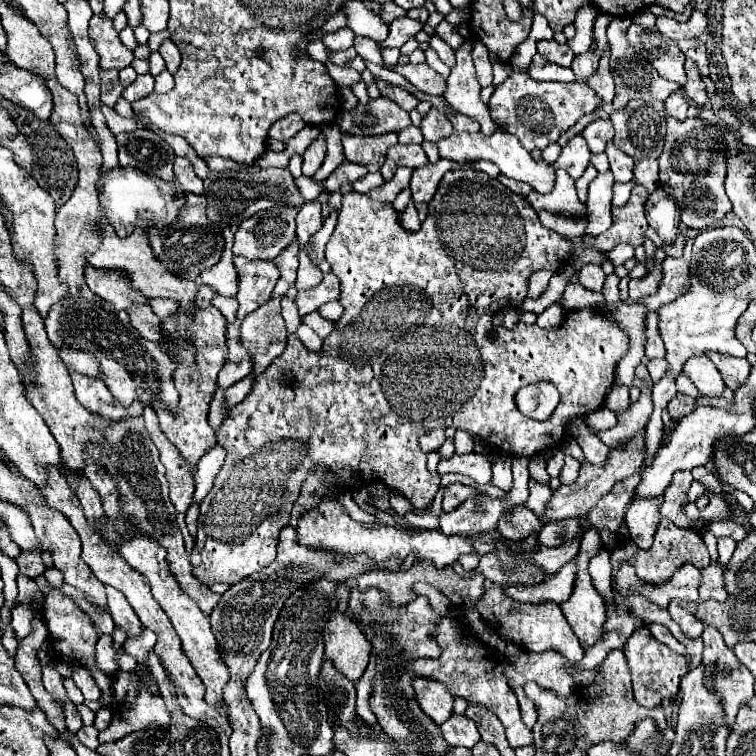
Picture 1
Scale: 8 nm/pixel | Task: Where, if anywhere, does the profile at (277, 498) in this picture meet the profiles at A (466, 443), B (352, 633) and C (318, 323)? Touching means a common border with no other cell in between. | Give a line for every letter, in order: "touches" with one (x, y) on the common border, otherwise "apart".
A: touches (466, 431)
B: apart
C: touches (330, 331)

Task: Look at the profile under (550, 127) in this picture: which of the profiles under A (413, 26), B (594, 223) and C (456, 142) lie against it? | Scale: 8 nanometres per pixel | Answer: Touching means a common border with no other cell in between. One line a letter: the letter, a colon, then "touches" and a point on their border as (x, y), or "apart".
A: apart
B: apart
C: touches (517, 137)

